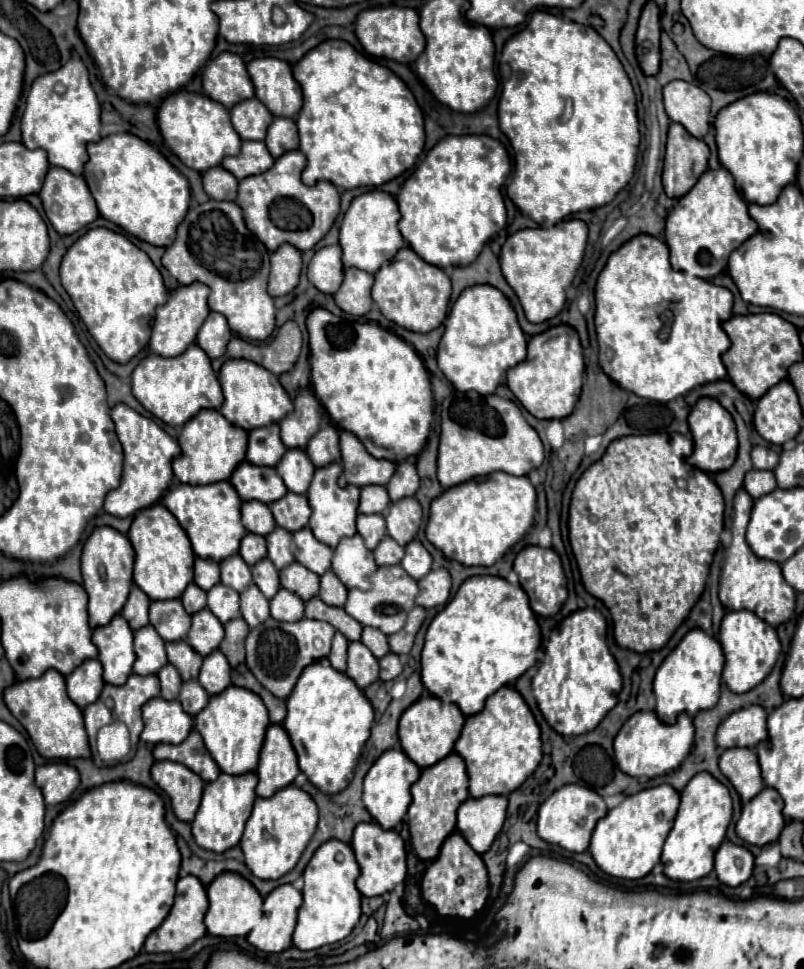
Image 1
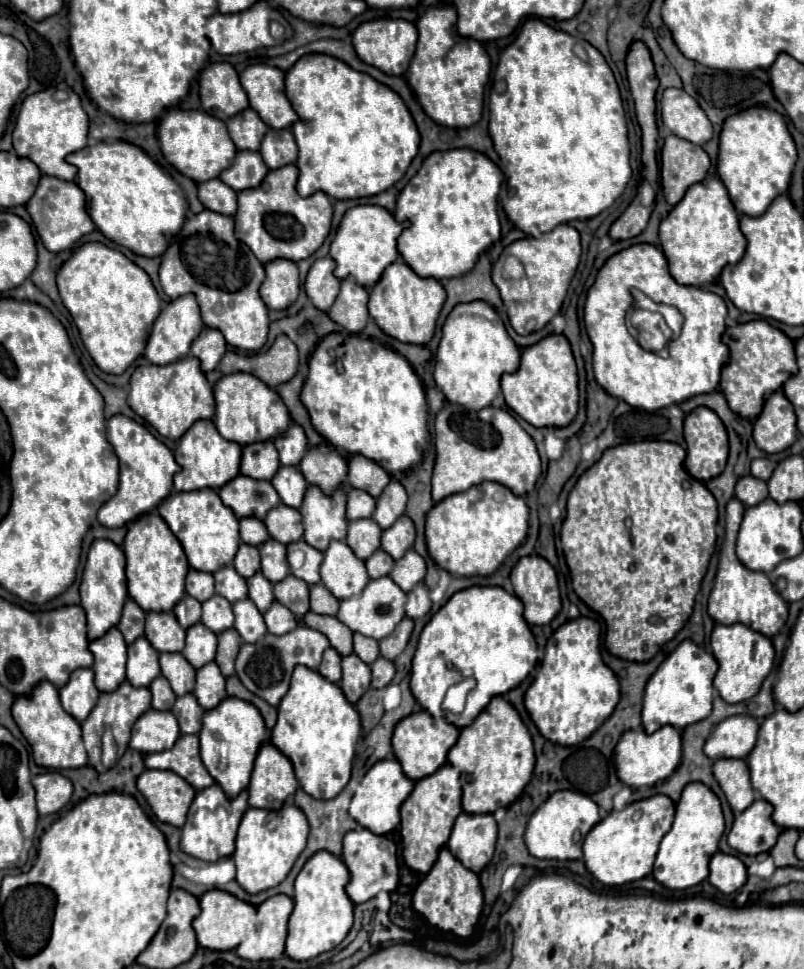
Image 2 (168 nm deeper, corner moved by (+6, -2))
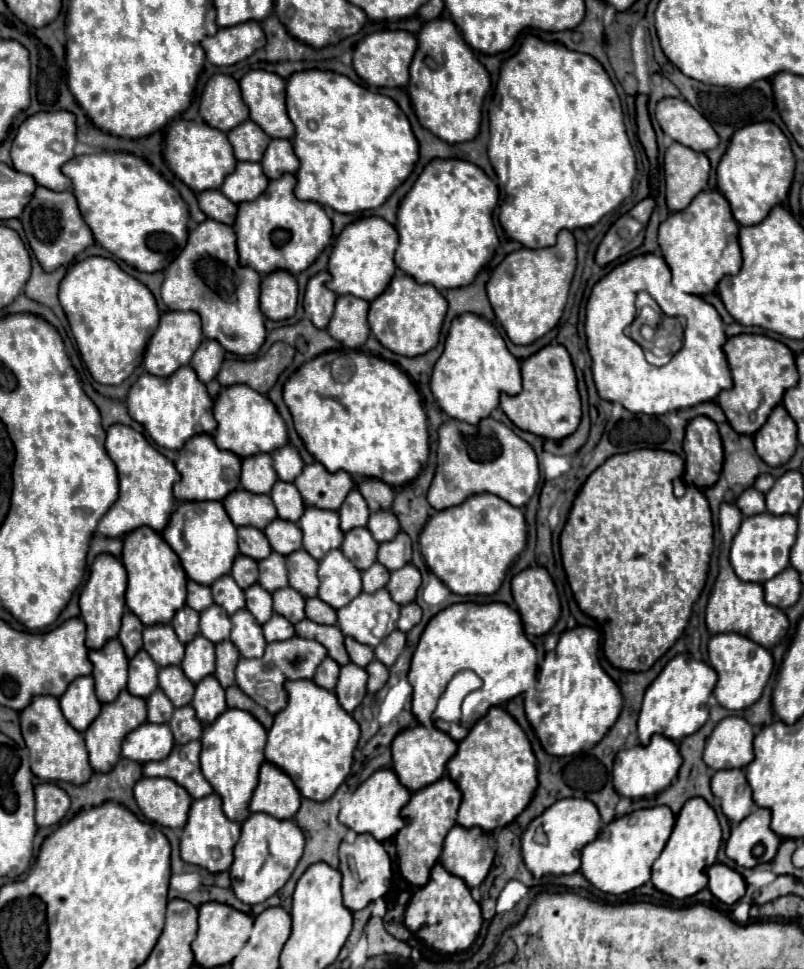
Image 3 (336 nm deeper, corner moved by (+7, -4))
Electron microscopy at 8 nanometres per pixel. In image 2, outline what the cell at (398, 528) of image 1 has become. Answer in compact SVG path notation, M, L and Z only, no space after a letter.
M399 517L393 527L383 531L381 537L381 549L385 553L389 553L393 559L401 559L401 555L405 555L407 549L411 549L415 541L415 525L409 517Z

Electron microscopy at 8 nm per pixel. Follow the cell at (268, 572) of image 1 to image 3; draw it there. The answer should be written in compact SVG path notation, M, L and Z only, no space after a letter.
M258 583L248 587L244 593L246 593L246 609L256 617L260 625L264 625L274 613L272 595L266 589L262 589Z

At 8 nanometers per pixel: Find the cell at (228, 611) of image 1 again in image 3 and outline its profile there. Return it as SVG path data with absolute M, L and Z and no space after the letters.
M210 605L200 613L200 633L212 643L220 643L230 637L230 617L220 605Z

